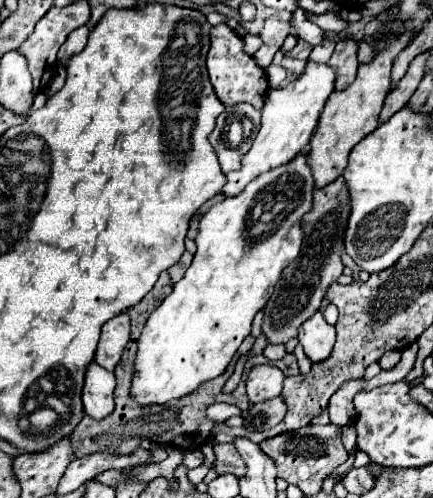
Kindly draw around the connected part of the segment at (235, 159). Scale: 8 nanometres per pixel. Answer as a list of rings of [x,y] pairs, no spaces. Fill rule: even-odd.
[[[219,124],[219,126],[215,128],[215,132],[211,134],[209,142],[213,144],[213,148],[215,148],[215,152],[217,152],[217,158],[219,158],[219,164],[221,164],[221,170],[223,170],[223,172],[231,172],[231,170],[239,170],[239,168],[241,168],[241,158],[245,156],[249,144],[243,144],[243,146],[237,146],[237,148],[227,146],[227,144],[221,140],[221,124]]]

